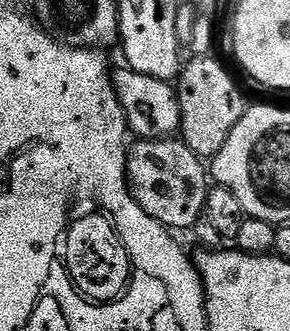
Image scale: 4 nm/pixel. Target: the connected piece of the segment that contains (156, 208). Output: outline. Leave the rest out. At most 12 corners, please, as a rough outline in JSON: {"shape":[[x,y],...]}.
{"shape":[[173,137],[135,141],[126,181],[171,232],[206,209],[207,163]]}

